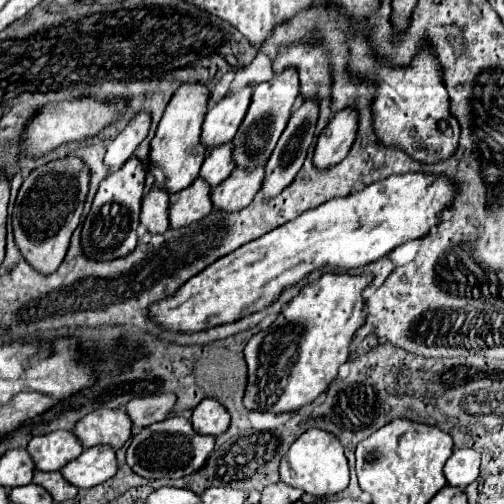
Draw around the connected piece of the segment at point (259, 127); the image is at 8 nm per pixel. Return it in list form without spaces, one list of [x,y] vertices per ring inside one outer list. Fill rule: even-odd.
[[[294,66],[284,68],[282,74],[276,74],[276,76],[272,76],[272,80],[262,82],[254,88],[248,114],[246,114],[244,122],[240,124],[240,128],[232,140],[236,166],[252,170],[260,164],[266,164],[266,160],[270,158],[280,134],[286,128],[286,122],[292,114],[292,106],[294,106],[298,94],[300,94],[300,80],[298,80],[298,72]],[[256,150],[258,150],[258,154],[256,154]]]

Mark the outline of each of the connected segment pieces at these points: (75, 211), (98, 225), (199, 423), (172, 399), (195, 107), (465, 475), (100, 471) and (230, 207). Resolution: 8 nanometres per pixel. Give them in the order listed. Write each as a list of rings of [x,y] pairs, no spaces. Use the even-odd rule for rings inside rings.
[[[74,154],[38,166],[22,182],[14,202],[12,228],[20,252],[38,272],[52,274],[64,260],[72,232],[80,224],[82,206],[88,196],[88,184],[90,184],[90,170]]]
[[[132,156],[124,166],[120,166],[102,180],[82,228],[82,248],[90,258],[112,260],[126,256],[128,252],[134,250],[138,240],[136,230],[138,230],[140,202],[144,196],[144,180],[146,180],[146,168],[136,156]]]
[[[204,398],[192,410],[190,422],[192,422],[192,426],[194,426],[196,432],[210,434],[210,436],[218,436],[218,434],[222,434],[222,432],[228,430],[230,416],[228,416],[228,410],[218,400]]]
[[[172,392],[160,394],[160,396],[146,396],[146,398],[134,398],[128,402],[126,412],[132,418],[134,426],[146,428],[158,420],[166,420],[176,404],[176,396]]]
[[[200,84],[180,86],[176,90],[176,96],[168,102],[164,116],[158,124],[156,136],[150,144],[150,158],[156,166],[156,184],[162,188],[168,188],[168,192],[176,192],[186,188],[194,182],[194,178],[200,174],[200,166],[206,158],[206,148],[200,140],[202,132],[202,120],[208,112],[208,88],[200,88]]]
[[[460,448],[454,450],[454,454],[448,458],[444,474],[450,486],[466,488],[470,482],[478,478],[478,468],[480,468],[480,454],[472,448]]]
[[[110,446],[84,450],[76,460],[62,468],[62,476],[76,488],[92,488],[116,474],[116,452]]]
[[[264,166],[256,168],[256,172],[240,172],[236,168],[220,186],[212,190],[212,202],[218,210],[236,212],[252,202],[256,192],[262,188]]]

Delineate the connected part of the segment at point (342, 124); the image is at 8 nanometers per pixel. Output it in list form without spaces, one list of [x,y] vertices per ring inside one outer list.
[[[352,106],[338,110],[318,138],[314,166],[324,170],[340,162],[350,152],[356,140],[356,132],[358,132],[358,110]]]

